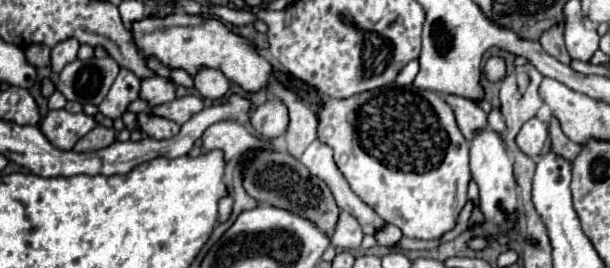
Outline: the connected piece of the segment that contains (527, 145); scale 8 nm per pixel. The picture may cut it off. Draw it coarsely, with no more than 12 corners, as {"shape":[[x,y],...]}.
{"shape":[[532,118],[520,128],[516,144],[526,156],[540,156],[548,126]]}

